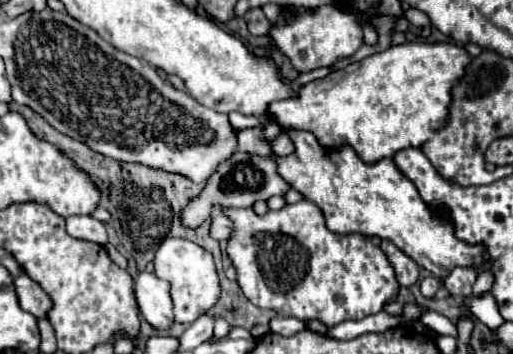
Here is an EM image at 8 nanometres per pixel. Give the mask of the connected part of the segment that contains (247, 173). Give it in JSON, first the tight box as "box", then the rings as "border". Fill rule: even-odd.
{"box":[179,152,291,228],"border":[[[233,152],[233,156],[217,166],[217,172],[209,176],[205,188],[189,200],[189,204],[181,210],[179,220],[185,228],[199,228],[205,220],[213,216],[217,208],[251,208],[257,200],[269,200],[271,196],[285,196],[285,192],[291,190],[291,184],[285,182],[277,172],[277,162],[273,158],[257,156],[257,154],[245,154],[245,152]]]}

